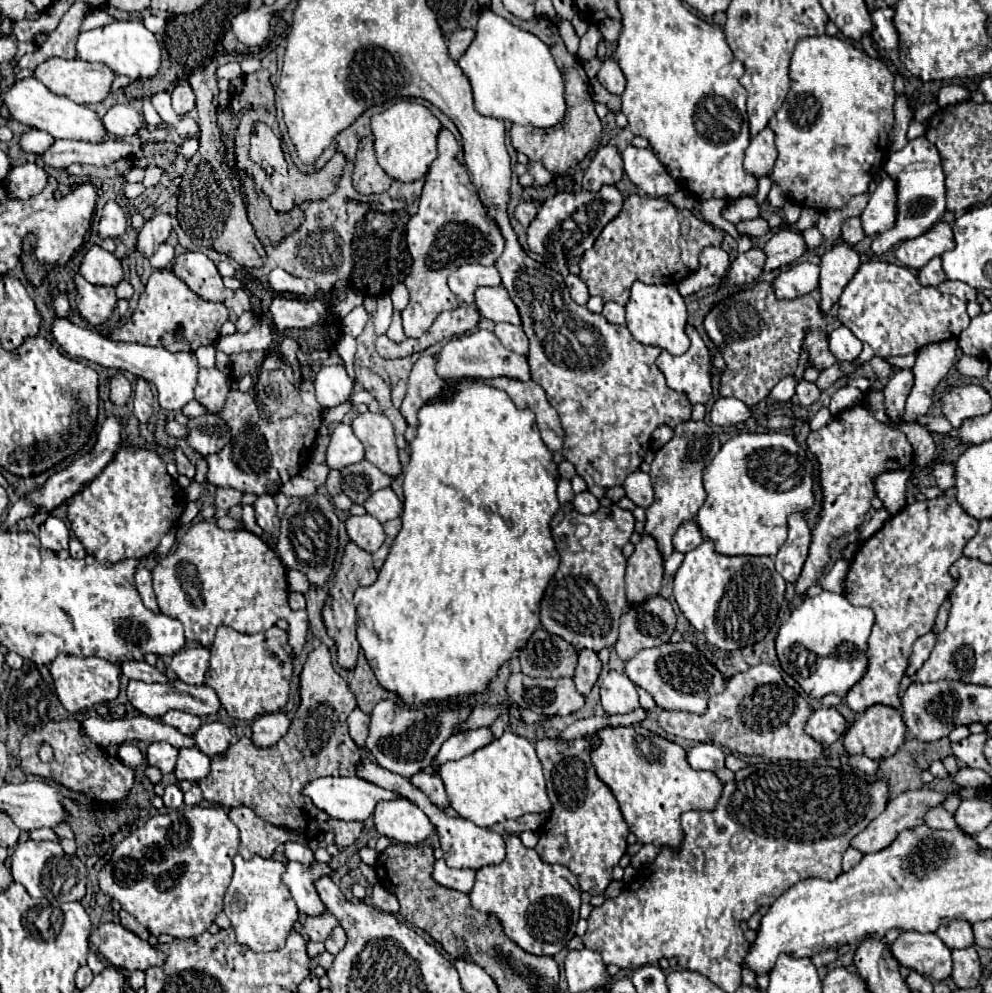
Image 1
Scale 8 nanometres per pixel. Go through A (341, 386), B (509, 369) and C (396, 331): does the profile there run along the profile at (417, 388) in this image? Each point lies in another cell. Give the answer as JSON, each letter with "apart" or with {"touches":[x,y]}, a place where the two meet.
{"A":"apart","B":{"touches":[434,369]},"C":"apart"}

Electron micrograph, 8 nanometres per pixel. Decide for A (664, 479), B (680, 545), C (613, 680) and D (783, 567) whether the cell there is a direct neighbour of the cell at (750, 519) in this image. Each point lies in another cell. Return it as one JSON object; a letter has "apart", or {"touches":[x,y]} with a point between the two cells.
{"A":{"touches":[703,484]},"B":{"touches":[699,529]},"C":"apart","D":{"touches":[787,531]}}

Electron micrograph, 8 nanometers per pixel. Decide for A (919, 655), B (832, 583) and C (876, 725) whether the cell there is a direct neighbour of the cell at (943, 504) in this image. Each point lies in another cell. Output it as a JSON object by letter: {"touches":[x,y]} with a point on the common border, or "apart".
{"A":{"touches":[911,650]},"B":{"touches":[845,576]},"C":{"touches":[880,704]}}

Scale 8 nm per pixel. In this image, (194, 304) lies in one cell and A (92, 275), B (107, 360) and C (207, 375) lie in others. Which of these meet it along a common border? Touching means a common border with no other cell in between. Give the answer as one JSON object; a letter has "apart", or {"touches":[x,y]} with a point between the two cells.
{"A":"apart","B":{"touches":[148,345]},"C":"apart"}

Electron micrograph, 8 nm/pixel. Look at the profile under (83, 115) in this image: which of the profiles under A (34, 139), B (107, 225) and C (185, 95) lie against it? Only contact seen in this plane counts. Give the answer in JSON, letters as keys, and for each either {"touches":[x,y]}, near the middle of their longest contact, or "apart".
{"A":{"touches":[44,131]},"B":"apart","C":"apart"}

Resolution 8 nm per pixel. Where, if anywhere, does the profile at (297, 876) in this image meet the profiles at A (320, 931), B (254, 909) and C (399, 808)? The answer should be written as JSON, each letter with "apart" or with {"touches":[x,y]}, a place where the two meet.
{"A":{"touches":[316,914]},"B":{"touches":[289,890]},"C":"apart"}

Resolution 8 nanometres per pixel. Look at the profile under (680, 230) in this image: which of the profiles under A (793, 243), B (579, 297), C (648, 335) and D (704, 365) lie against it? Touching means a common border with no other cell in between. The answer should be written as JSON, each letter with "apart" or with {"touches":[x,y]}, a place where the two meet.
{"A":"apart","B":{"touches":[584,284]},"C":{"touches":[648,284]},"D":"apart"}

